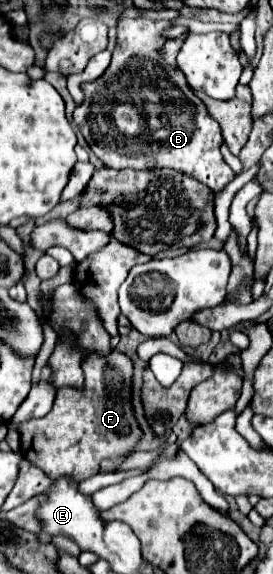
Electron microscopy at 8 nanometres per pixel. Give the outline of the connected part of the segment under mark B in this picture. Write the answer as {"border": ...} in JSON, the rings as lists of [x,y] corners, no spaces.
{"border":[[[121,20],[117,24],[119,36],[113,50],[113,60],[101,78],[81,84],[85,100],[75,108],[73,120],[97,158],[109,168],[175,168],[207,184],[213,192],[221,192],[235,178],[235,172],[223,160],[219,124],[209,116],[205,104],[189,88],[185,76],[169,66],[161,56],[161,48],[167,42],[163,30],[171,26],[171,20]]]}

